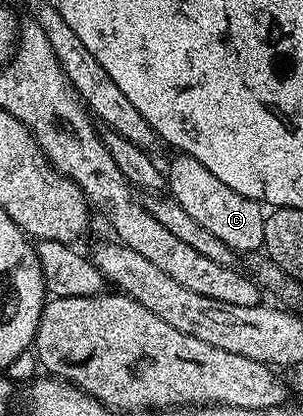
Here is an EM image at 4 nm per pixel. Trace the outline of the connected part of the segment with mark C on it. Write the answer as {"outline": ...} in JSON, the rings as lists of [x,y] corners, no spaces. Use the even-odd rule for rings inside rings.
{"outline":[[[185,154],[175,155],[175,160],[168,167],[168,192],[180,206],[184,206],[195,222],[200,222],[204,230],[209,230],[224,242],[224,246],[233,249],[236,254],[249,254],[259,251],[265,245],[264,226],[267,213],[259,201],[244,198],[236,194],[232,186],[224,186],[208,166],[196,162],[196,158]]]}

